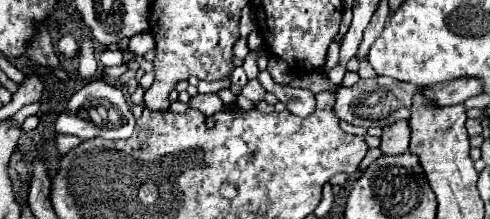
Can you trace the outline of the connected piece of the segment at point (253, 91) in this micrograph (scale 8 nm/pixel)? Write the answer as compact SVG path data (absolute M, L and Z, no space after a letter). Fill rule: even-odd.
M250 80L244 88L242 88L242 96L252 100L252 102L262 102L264 100L264 94L266 90L262 88L262 84L258 80Z

